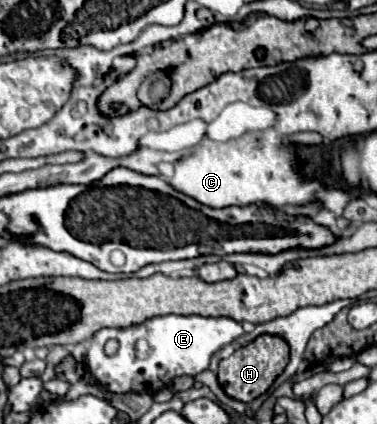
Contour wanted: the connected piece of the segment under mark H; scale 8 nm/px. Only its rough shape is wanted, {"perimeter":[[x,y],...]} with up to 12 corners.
{"perimeter":[[258,335],[218,367],[232,399],[254,401],[284,371],[288,343]]}

